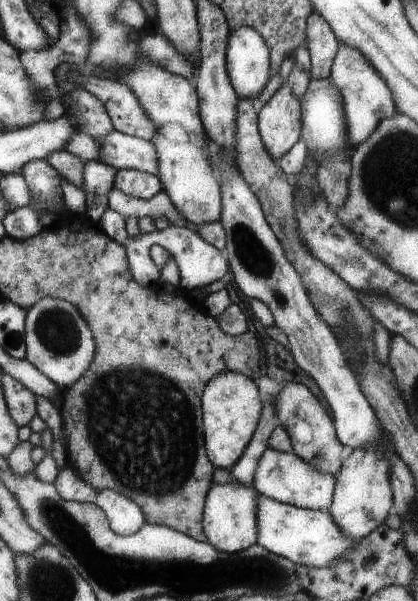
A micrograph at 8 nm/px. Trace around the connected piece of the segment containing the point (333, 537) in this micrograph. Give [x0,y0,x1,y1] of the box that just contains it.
[255,494,355,566]

